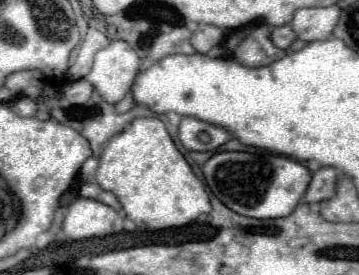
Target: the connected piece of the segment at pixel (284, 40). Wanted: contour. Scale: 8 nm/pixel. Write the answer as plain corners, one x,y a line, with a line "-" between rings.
279,26
279,28
273,28
273,34
271,34
271,40
277,48
281,50
287,50
291,46
291,42
295,40
295,32
291,30
291,26

